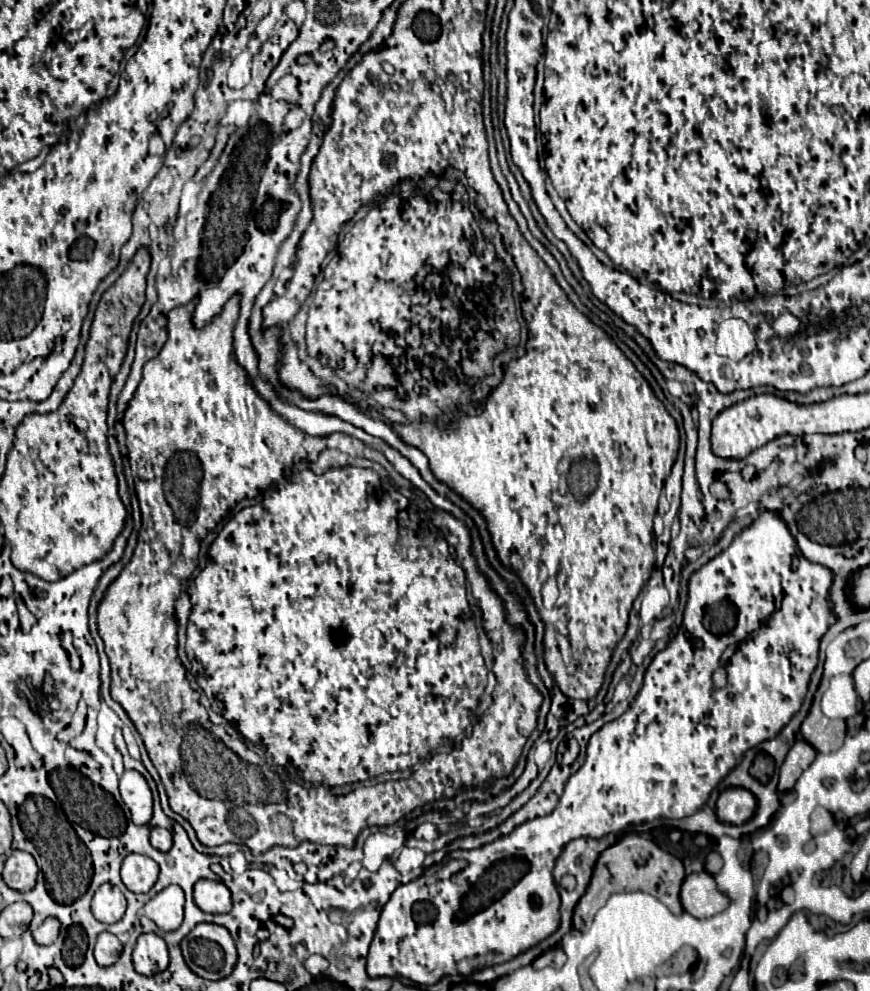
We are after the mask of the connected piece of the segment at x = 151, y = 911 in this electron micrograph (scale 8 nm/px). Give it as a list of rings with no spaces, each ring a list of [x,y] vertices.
[[[168,886],[146,902],[144,914],[164,932],[180,928],[184,916],[184,892],[180,886]]]

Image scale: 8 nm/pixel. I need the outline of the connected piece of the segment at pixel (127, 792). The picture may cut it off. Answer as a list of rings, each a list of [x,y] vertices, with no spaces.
[[[126,770],[120,776],[120,796],[132,812],[134,824],[148,824],[152,818],[152,792],[142,774]]]

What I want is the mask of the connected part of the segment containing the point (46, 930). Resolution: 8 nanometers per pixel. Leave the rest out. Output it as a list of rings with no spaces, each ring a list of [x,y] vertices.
[[[48,918],[38,930],[34,930],[34,940],[39,945],[49,945],[60,935],[61,924],[56,918]]]

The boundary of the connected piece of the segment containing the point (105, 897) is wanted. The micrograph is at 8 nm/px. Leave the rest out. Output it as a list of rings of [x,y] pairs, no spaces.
[[[102,884],[92,898],[92,914],[104,924],[118,922],[126,912],[126,898],[118,886]]]

